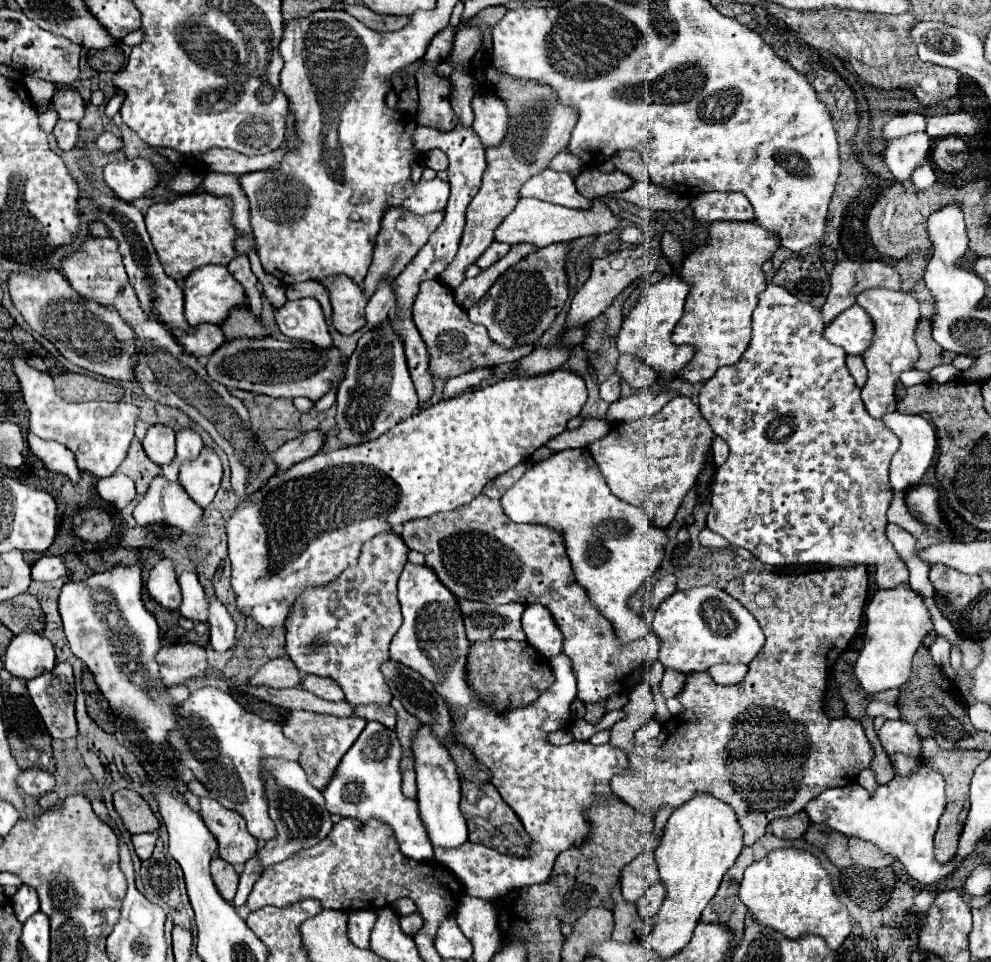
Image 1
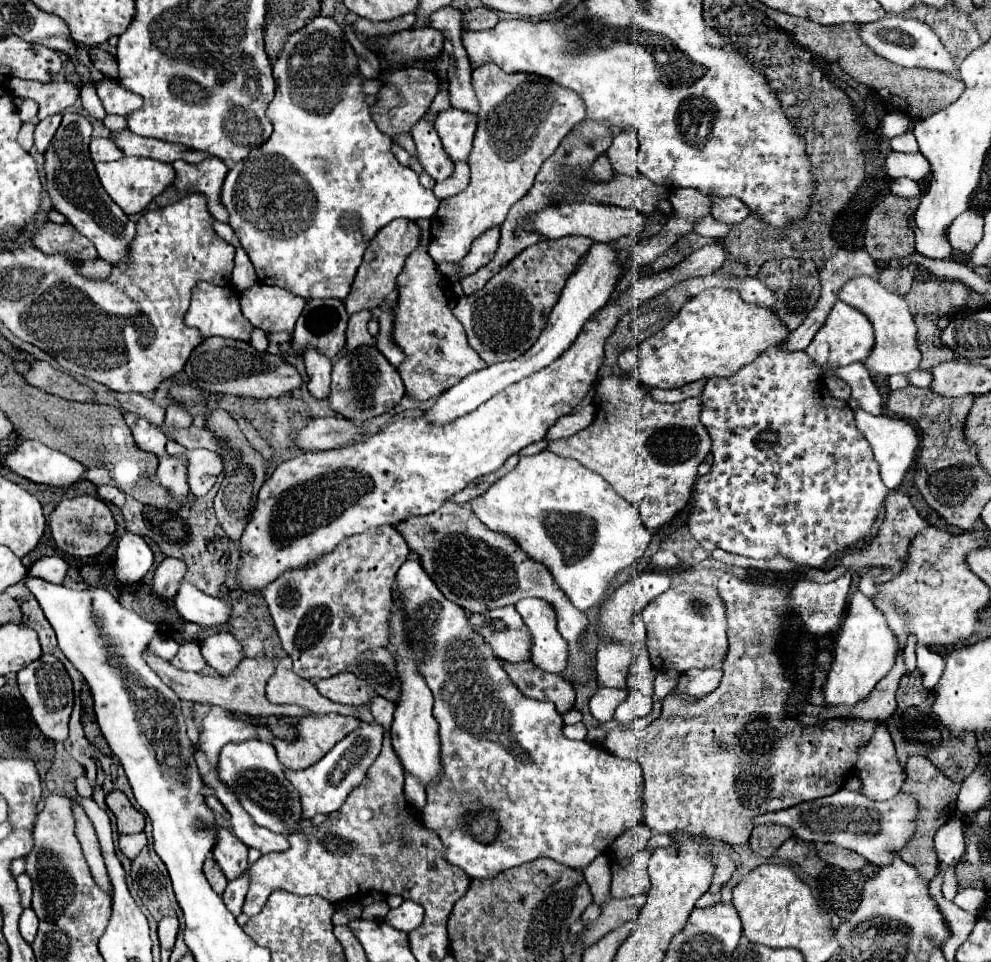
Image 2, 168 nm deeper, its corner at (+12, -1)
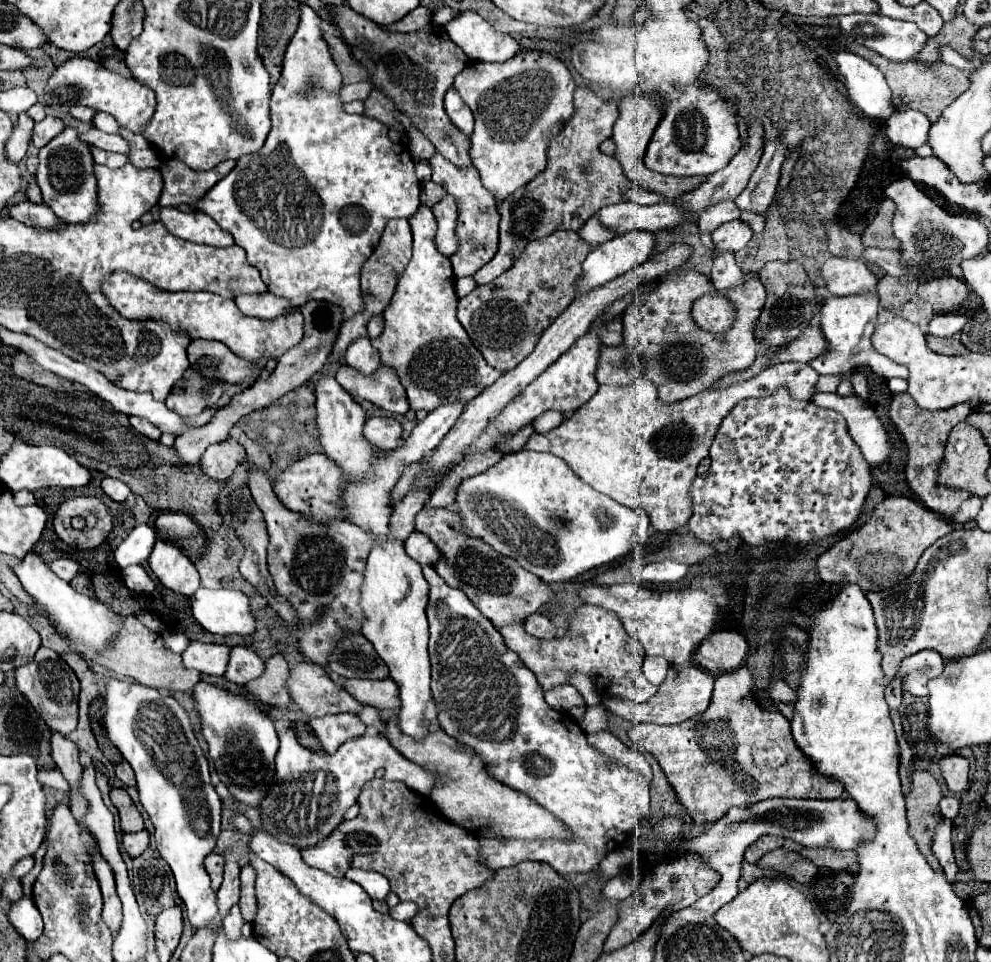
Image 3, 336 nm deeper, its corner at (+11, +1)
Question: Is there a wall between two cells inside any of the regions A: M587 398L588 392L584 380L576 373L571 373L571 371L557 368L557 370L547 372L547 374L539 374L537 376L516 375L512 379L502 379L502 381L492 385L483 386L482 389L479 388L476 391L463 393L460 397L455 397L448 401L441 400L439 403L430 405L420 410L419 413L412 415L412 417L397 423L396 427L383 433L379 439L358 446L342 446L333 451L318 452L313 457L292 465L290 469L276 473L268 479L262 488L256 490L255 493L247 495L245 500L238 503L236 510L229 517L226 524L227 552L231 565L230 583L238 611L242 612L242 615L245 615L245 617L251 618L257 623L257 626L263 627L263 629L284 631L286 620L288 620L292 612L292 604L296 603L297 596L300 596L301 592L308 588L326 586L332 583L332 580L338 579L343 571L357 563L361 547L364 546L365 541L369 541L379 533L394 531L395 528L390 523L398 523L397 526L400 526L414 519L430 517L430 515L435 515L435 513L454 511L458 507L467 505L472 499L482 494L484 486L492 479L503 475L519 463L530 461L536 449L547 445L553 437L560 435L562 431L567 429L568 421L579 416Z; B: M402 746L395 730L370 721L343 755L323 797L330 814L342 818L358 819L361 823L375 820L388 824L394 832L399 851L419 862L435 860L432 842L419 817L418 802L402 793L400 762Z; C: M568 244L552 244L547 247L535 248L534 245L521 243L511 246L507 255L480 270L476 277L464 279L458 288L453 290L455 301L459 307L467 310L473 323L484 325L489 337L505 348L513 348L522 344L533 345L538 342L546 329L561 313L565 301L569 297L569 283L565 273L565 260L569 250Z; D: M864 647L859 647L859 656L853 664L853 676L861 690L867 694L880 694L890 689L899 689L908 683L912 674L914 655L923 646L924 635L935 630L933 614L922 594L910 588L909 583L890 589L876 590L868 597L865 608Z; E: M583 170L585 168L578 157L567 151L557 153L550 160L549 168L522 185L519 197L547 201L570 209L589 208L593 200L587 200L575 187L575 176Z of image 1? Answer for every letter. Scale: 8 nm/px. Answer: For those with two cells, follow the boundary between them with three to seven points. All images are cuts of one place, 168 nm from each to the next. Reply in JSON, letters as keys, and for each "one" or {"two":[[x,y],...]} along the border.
{"A":"one","B":"one","C":{"two":[[535,248],[532,252],[512,264],[467,310]]},"D":"one","E":{"two":[[549,168],[569,171],[574,176]]}}

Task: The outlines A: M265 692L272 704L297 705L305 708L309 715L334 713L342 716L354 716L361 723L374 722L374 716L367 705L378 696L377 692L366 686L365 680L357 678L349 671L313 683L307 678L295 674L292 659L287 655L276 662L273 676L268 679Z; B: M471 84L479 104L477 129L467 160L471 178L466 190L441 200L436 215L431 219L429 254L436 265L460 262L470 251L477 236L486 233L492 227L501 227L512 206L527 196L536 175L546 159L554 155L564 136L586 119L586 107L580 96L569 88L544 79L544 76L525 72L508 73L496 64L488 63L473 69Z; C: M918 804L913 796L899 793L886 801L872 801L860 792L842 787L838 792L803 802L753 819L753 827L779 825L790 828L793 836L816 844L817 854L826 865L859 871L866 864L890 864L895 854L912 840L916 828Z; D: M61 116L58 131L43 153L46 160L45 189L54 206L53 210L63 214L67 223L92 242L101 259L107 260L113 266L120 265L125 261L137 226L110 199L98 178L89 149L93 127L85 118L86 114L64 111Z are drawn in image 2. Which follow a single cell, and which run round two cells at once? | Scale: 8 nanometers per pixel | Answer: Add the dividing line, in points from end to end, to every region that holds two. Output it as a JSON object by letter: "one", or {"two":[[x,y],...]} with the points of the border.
{"A":{"two":[[315,683],[315,687],[333,701],[348,705],[366,705]]},"B":"one","C":{"two":[[816,844],[831,842],[839,847],[856,851],[869,862]]},"D":"one"}

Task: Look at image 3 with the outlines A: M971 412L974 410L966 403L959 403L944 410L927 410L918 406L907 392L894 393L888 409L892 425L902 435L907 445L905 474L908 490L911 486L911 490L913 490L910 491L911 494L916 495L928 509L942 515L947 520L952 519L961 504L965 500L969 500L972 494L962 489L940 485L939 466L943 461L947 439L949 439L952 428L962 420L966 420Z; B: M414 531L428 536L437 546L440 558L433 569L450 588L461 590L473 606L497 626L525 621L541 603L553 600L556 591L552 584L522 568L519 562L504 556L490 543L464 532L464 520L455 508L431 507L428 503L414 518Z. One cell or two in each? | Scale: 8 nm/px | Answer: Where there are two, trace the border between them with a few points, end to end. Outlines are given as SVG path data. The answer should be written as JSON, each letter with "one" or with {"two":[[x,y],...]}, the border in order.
{"A":"one","B":"one"}

